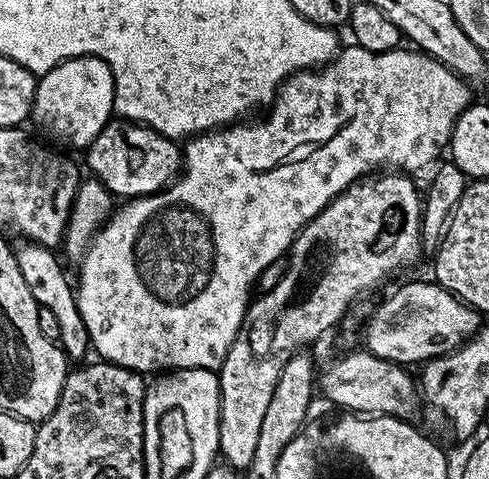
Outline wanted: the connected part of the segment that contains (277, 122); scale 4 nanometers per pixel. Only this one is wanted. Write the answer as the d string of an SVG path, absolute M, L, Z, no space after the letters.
M351 46L352 48L341 47L336 55L323 65L319 70L305 70L302 72L295 72L293 76L289 76L280 86L279 92L276 94L274 103L267 109L268 117L265 118L264 124L244 124L248 122L237 122L227 125L219 130L211 132L199 133L187 141L182 148L182 167L179 176L172 181L168 187L163 188L161 192L156 192L153 196L134 196L123 201L124 204L115 209L112 215L109 216L108 221L105 222L104 227L97 232L95 238L92 240L92 245L88 248L88 253L85 254L84 259L79 261L78 268L80 268L80 284L78 280L78 287L75 289L76 301L78 302L78 310L82 314L82 322L86 322L86 330L88 331L88 339L94 352L97 352L101 361L117 364L123 368L129 368L141 374L160 374L165 370L179 370L182 368L211 368L219 370L222 362L226 358L226 354L230 350L230 346L234 342L234 338L238 334L238 330L244 321L244 315L248 312L248 305L254 296L254 289L256 287L256 280L262 274L262 270L266 270L266 266L277 263L291 249L292 241L296 239L296 235L312 221L321 210L328 203L335 198L341 196L351 184L356 183L361 178L371 177L373 174L379 173L381 170L391 170L401 174L416 174L419 168L424 168L440 151L449 147L452 139L452 128L456 125L456 119L463 114L469 106L470 97L468 97L468 88L470 84L463 76L458 76L456 73L451 72L446 65L438 62L434 57L429 56L427 52L419 50L411 50L407 52L404 46L390 50L389 52L371 52L359 46Z

